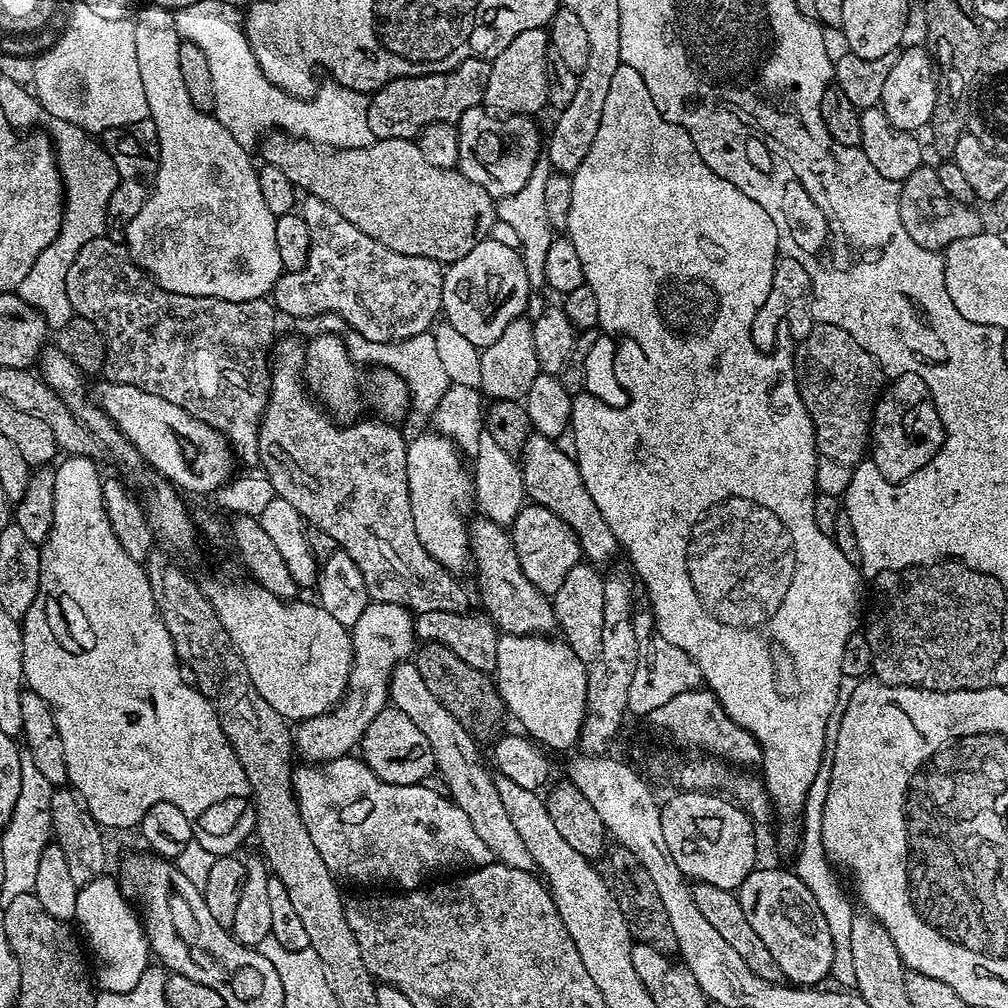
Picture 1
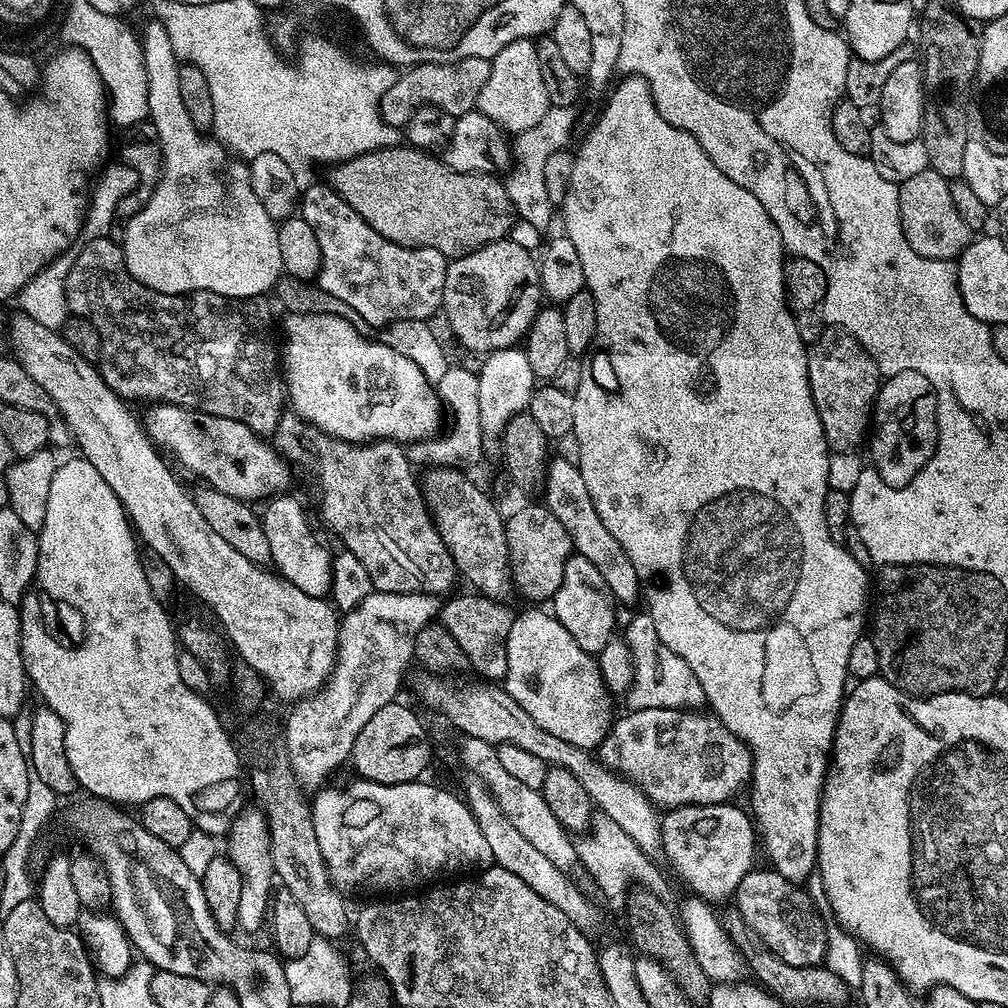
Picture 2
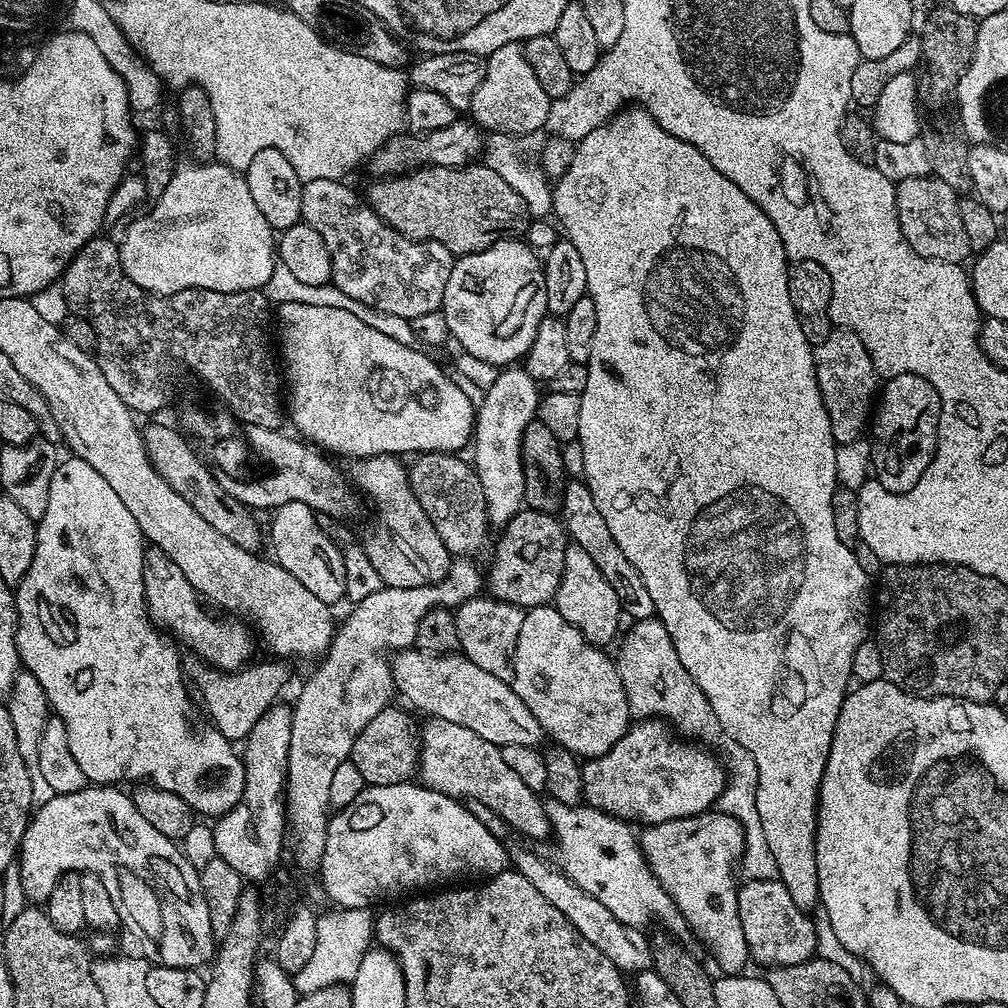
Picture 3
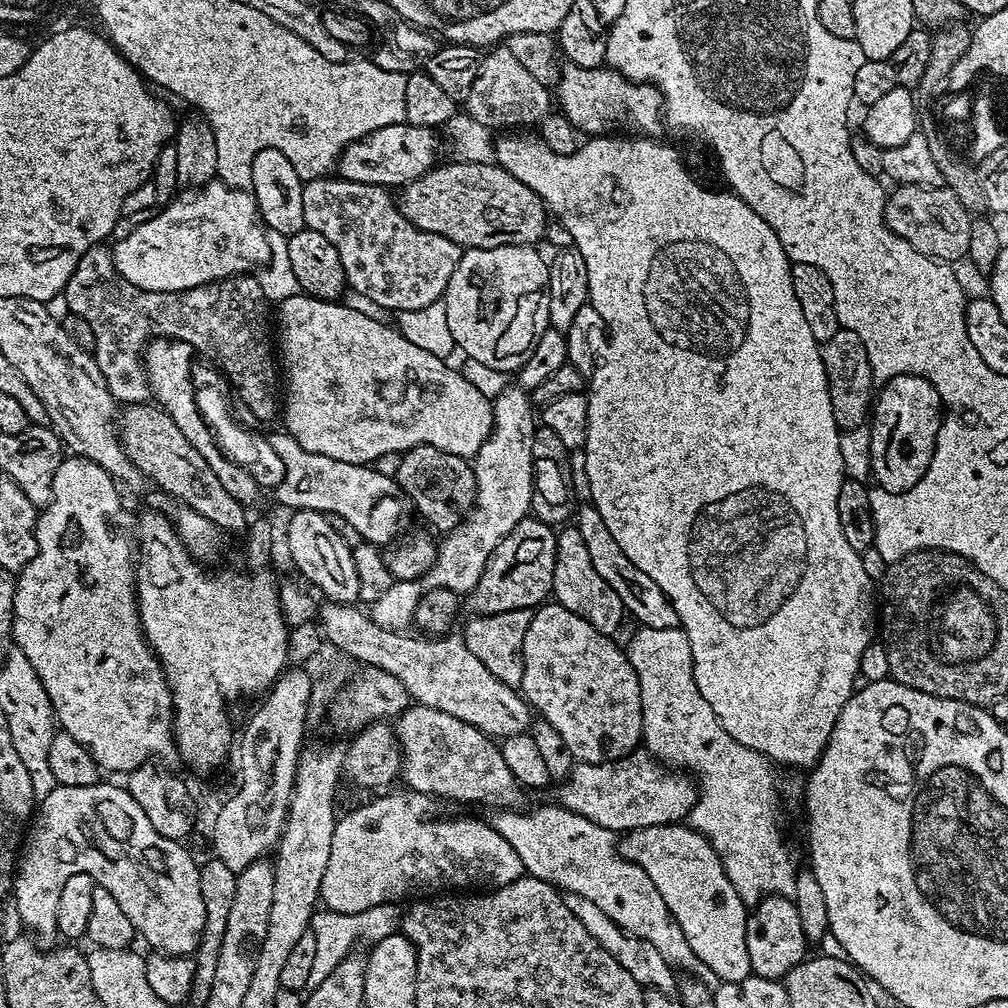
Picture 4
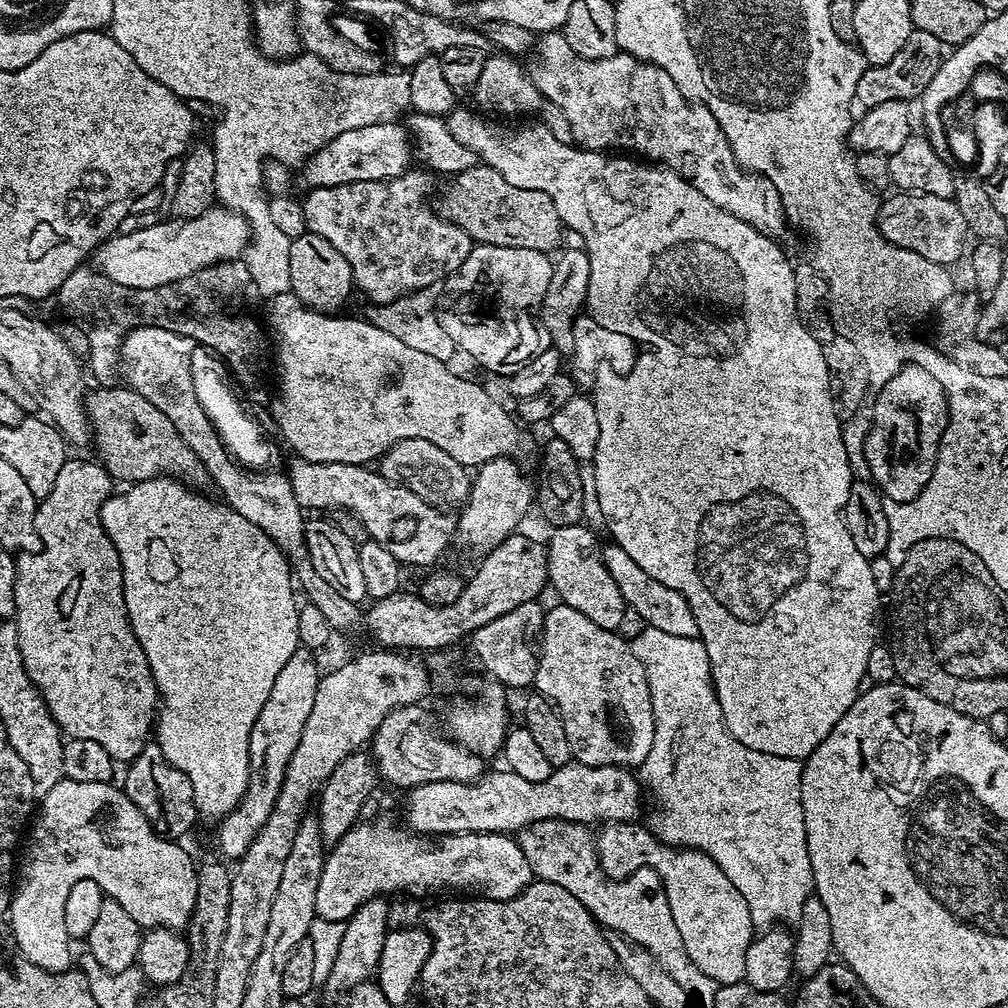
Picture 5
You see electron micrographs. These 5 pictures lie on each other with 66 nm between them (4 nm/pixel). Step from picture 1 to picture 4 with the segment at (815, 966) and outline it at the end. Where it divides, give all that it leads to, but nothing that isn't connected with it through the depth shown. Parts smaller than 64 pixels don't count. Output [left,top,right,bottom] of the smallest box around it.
[746,896,810,981]

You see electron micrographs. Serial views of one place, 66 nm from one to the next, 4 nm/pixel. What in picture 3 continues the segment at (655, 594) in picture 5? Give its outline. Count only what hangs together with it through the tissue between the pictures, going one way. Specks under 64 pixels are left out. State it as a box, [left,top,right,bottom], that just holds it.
[558,478,654,622]

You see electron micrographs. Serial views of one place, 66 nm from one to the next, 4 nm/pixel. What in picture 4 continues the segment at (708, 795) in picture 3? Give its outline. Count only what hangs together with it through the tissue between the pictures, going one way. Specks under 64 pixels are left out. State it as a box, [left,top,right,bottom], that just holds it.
[555,750,698,834]

